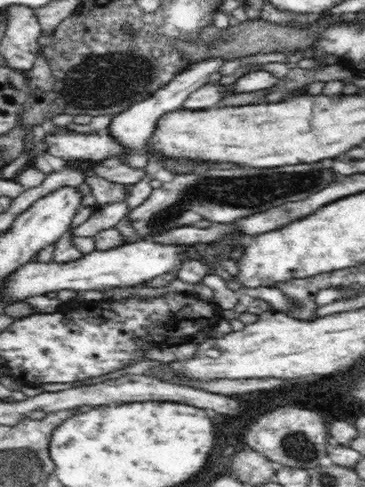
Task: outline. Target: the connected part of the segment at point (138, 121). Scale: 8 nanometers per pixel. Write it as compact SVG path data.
M208 59L207 61L200 61L194 63L183 71L180 75L177 75L167 86L160 88L156 94L152 94L148 100L140 102L140 104L134 104L132 108L128 108L126 112L118 114L112 124L110 124L110 134L128 148L128 156L124 159L124 164L134 169L143 169L148 163L149 156L144 154L144 146L146 142L150 140L152 132L154 132L154 124L156 120L166 114L166 112L172 112L172 110L178 110L182 108L182 102L192 94L192 92L198 90L202 86L205 86L208 81L208 76L212 73L216 73L224 64L224 59Z

